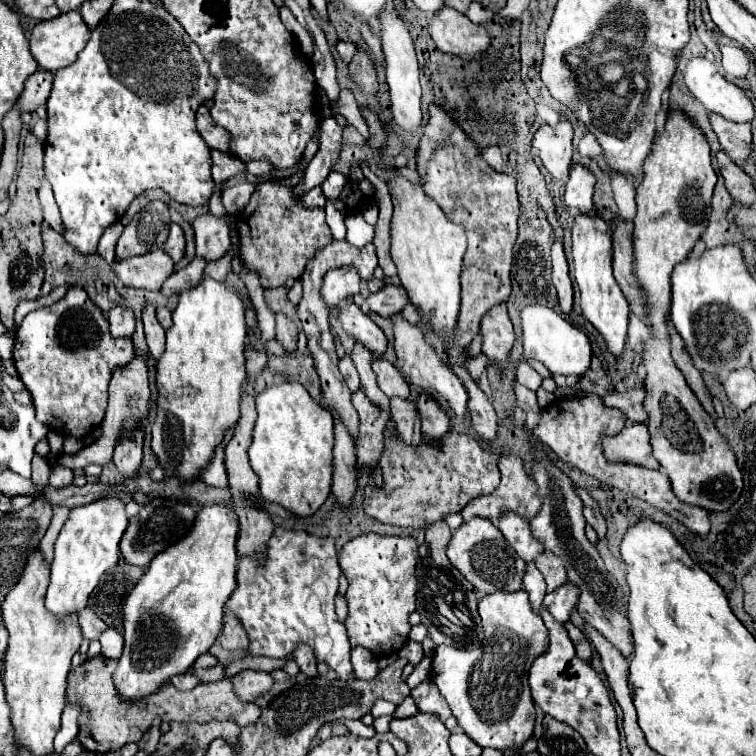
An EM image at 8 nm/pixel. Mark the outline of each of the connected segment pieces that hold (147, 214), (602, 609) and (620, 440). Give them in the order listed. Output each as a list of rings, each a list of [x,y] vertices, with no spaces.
[[[161,201],[147,205],[147,211],[141,211],[125,227],[117,243],[117,259],[127,259],[133,255],[143,255],[163,247],[169,233],[169,211]]]
[[[533,451],[535,455],[535,467],[533,477],[539,489],[539,495],[543,497],[543,509],[535,519],[531,519],[531,527],[535,537],[539,537],[545,545],[545,549],[553,551],[557,557],[561,557],[567,567],[567,581],[581,587],[579,595],[579,615],[585,623],[595,627],[613,647],[621,651],[623,657],[629,657],[633,653],[633,641],[631,641],[631,625],[627,621],[627,595],[619,589],[615,577],[609,575],[609,571],[603,565],[603,559],[599,557],[599,551],[595,545],[589,543],[585,537],[585,517],[583,517],[583,501],[575,497],[571,479],[555,467],[555,463],[541,451]]]
[[[627,423],[623,433],[603,439],[603,449],[609,461],[635,463],[647,469],[661,467],[651,455],[651,441],[645,423]]]

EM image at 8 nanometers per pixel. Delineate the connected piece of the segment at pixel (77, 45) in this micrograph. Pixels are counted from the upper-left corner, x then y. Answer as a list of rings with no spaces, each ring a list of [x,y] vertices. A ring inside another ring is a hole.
[[[79,11],[63,13],[51,21],[41,21],[31,31],[31,53],[39,67],[47,71],[63,69],[77,61],[79,51],[89,41],[89,29]]]

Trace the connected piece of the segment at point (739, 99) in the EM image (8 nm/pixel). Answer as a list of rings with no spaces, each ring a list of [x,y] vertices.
[[[707,57],[691,59],[685,69],[685,85],[713,113],[729,121],[749,123],[755,115],[751,99],[741,87],[729,83]]]

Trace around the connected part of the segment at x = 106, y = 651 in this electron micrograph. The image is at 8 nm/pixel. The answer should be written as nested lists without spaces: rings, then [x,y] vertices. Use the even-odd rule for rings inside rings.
[[[107,629],[101,635],[101,655],[109,659],[119,659],[123,653],[123,635],[117,633],[115,629]]]

